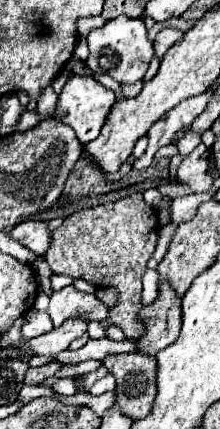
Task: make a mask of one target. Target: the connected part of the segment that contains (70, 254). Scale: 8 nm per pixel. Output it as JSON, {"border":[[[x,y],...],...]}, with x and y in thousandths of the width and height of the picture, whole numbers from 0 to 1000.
{"border":[[[614,448],[550,466],[423,480],[323,499],[241,545],[241,569],[205,592],[241,639],[368,643],[432,671],[523,667],[541,671],[541,704],[495,723],[495,755],[541,760],[577,788],[632,793],[650,755],[623,746],[641,713],[641,643],[659,639],[659,611],[686,601],[714,569],[723,513],[714,490],[659,476],[650,452]]]}

